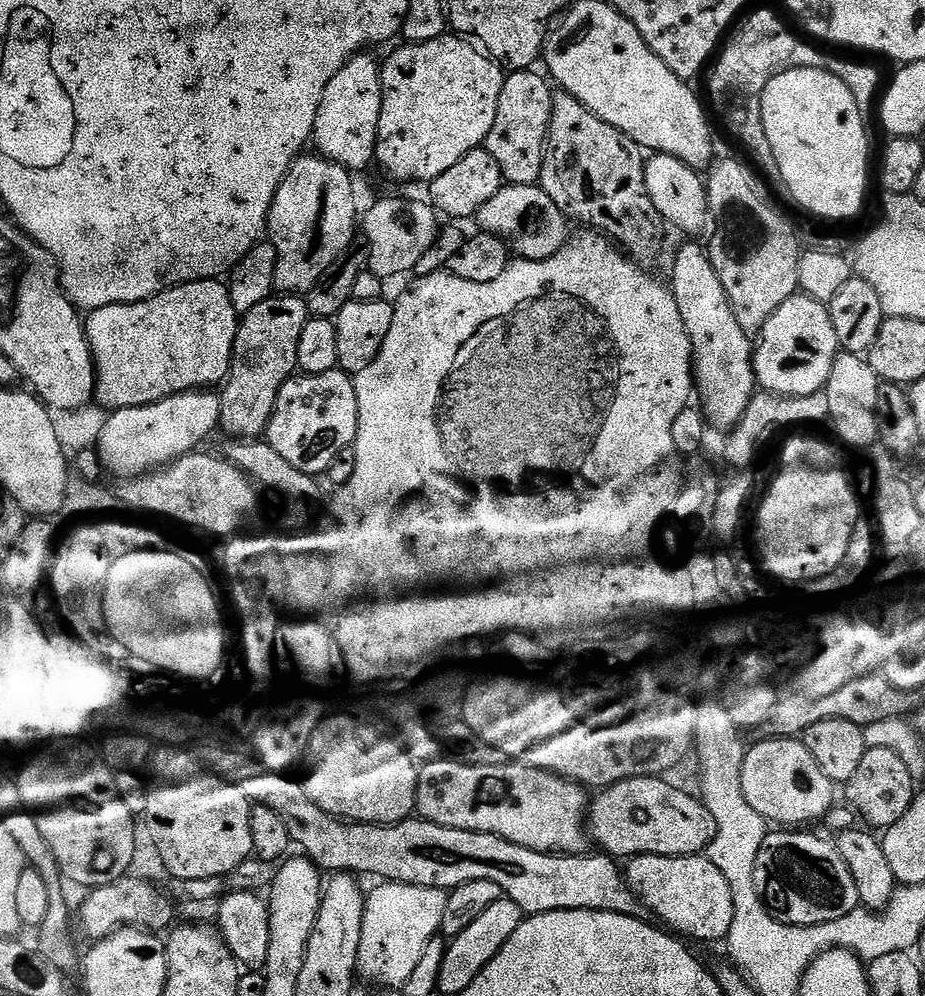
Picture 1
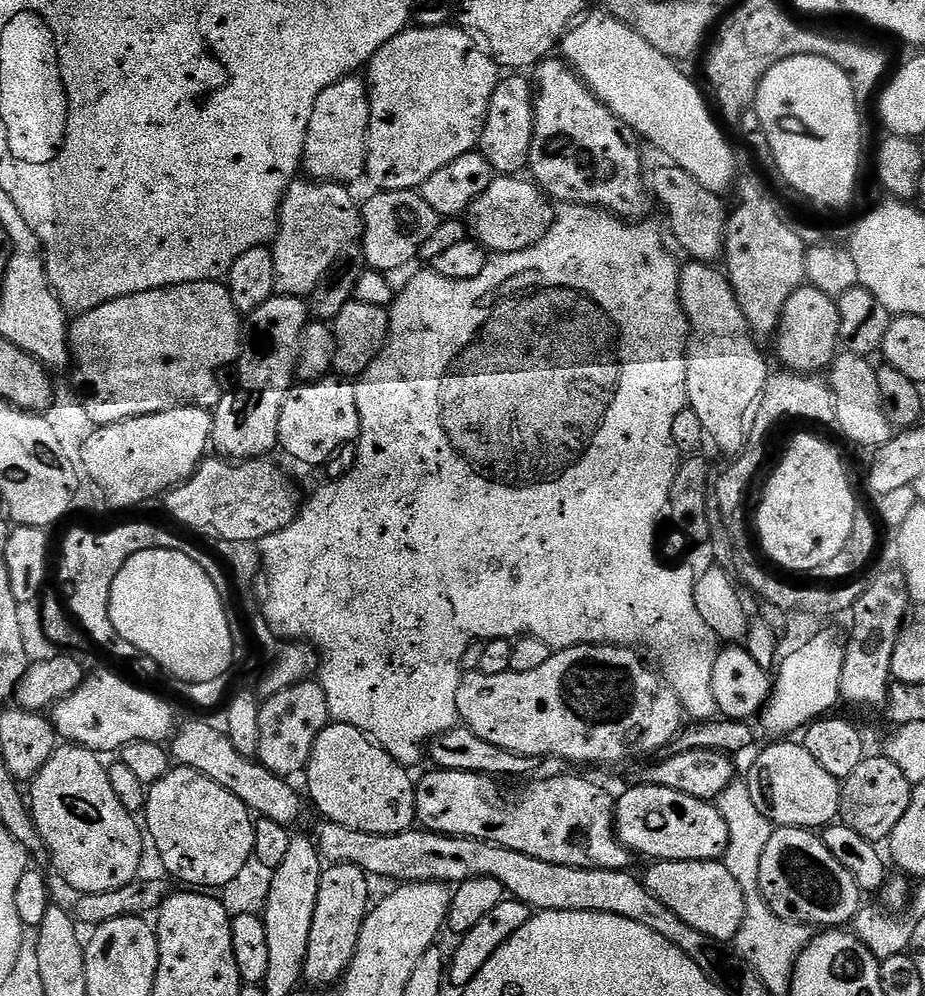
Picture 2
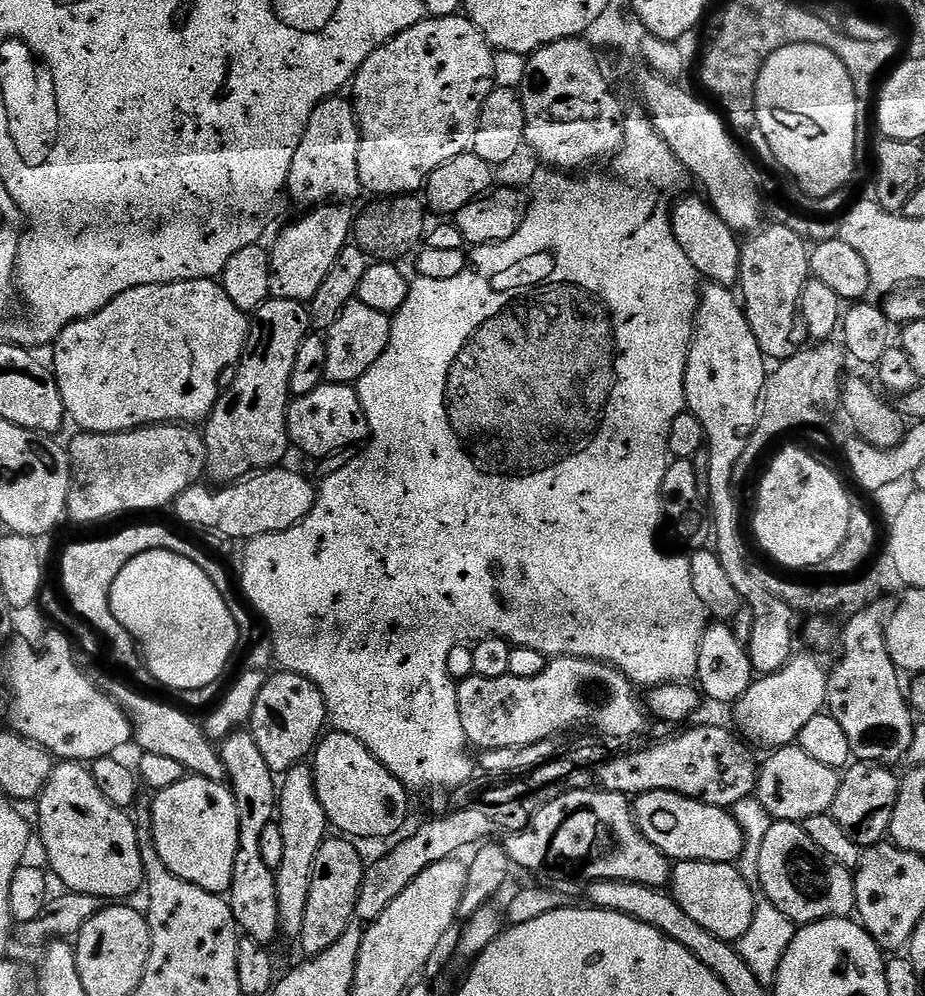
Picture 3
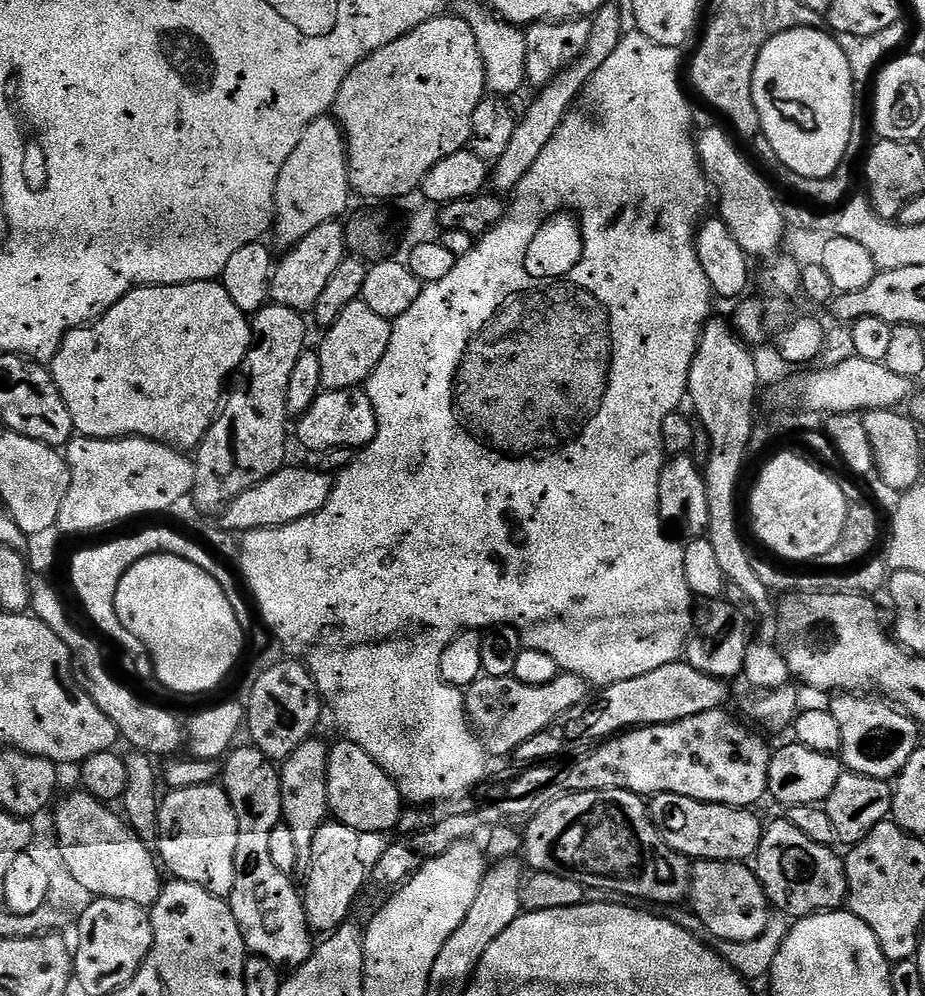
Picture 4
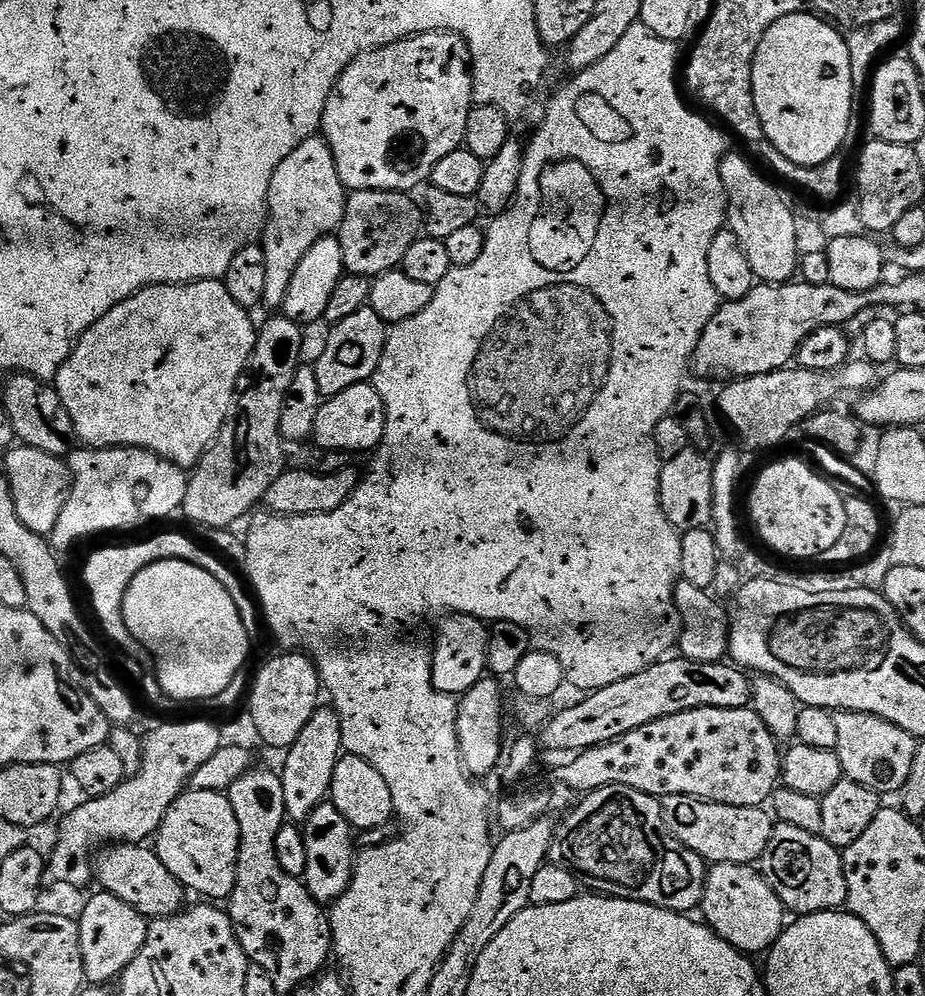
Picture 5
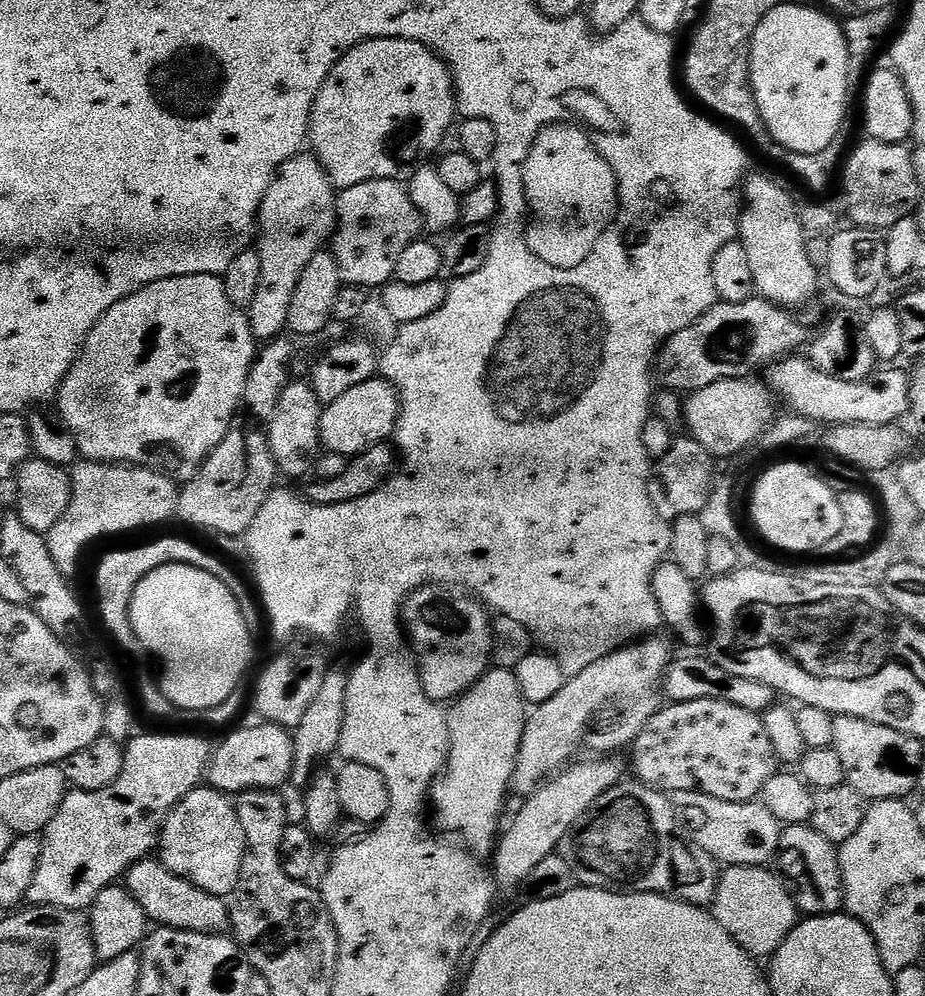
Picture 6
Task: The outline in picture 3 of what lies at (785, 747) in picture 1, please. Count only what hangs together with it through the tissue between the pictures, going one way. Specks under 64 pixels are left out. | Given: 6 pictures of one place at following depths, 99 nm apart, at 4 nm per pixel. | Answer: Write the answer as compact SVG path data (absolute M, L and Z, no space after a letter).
M799 746L777 748L769 756L765 764L763 761L759 765L755 795L773 821L803 822L814 818L814 814L831 813L840 785L841 773L837 769L810 758Z

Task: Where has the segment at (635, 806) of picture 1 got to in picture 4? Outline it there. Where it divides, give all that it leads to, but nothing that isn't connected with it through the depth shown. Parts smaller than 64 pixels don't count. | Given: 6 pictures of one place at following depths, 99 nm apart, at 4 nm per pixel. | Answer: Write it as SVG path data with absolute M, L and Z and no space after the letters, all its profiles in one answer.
M655 794L650 800L650 815L662 838L673 850L693 861L751 861L764 837L765 829L756 814L747 808L731 808L698 802L694 798L682 798L682 794Z

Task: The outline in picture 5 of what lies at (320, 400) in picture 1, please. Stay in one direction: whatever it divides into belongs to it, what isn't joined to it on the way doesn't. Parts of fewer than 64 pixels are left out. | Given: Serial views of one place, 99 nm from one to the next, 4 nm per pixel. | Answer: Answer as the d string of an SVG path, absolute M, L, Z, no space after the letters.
M369 382L350 386L350 390L342 390L342 394L327 397L318 410L312 436L320 450L341 454L368 451L371 453L379 448L385 426L386 410L382 406L382 398L378 398L378 390Z

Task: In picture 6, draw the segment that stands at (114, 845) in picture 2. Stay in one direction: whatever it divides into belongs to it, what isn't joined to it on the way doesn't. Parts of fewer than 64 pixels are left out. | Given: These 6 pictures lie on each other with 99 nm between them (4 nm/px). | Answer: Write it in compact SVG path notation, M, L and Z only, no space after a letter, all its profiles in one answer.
M149 858L139 860L134 867L129 870L126 877L126 887L128 893L142 906L142 910L147 914L149 921L153 925L161 928L177 928L178 930L190 930L191 932L219 932L227 933L230 928L230 904L225 897L215 896L190 882L186 882L181 876L176 876L159 859Z

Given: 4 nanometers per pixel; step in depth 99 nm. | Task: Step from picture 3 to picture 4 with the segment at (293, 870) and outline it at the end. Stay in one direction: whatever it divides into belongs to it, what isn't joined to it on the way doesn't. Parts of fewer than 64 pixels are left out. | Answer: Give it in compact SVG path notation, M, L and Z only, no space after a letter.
M319 738L302 742L294 754L279 765L280 789L282 790L282 823L290 826L290 835L294 837L294 846L298 848L300 858L307 857L311 842L318 828L329 819L328 811L328 749Z

